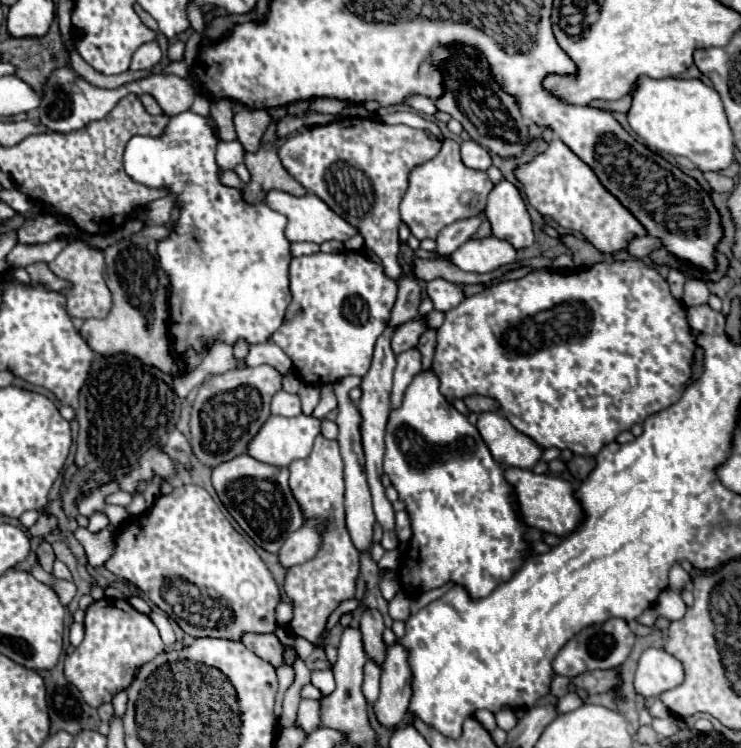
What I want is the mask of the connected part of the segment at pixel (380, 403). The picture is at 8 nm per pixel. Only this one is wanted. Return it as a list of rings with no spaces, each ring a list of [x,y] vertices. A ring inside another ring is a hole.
[[[387,325],[385,331],[381,333],[381,337],[377,339],[375,345],[375,355],[371,361],[371,369],[369,373],[363,377],[361,381],[361,389],[363,389],[363,397],[359,401],[359,409],[361,415],[365,417],[365,421],[361,423],[361,435],[363,435],[363,451],[365,451],[365,459],[367,459],[367,481],[369,481],[369,489],[371,489],[371,497],[373,497],[373,511],[375,517],[379,521],[379,525],[383,527],[383,539],[381,545],[387,549],[397,549],[397,539],[393,533],[393,525],[395,525],[395,513],[391,503],[385,497],[385,487],[381,485],[381,475],[383,475],[383,455],[385,455],[385,443],[383,443],[383,433],[385,433],[385,425],[389,419],[389,389],[393,383],[393,371],[395,371],[395,357],[393,351],[389,349],[389,341],[391,335],[395,333],[395,327]]]

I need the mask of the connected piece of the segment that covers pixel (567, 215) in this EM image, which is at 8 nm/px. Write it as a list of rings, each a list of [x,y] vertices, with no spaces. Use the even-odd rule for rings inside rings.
[[[553,139],[547,151],[519,167],[517,177],[525,185],[529,203],[541,215],[551,217],[565,229],[579,231],[603,255],[623,251],[633,237],[639,233],[645,235],[643,225],[639,225],[639,221],[597,181],[589,165],[585,165],[561,139]]]

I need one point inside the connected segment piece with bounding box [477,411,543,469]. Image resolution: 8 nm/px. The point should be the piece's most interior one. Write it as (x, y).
(511, 448)

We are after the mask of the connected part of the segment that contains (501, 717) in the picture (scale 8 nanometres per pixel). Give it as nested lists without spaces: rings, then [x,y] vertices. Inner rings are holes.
[[[501,709],[501,713],[497,713],[495,719],[497,719],[497,725],[499,725],[503,731],[511,731],[511,729],[517,725],[517,721],[519,721],[511,709]]]

